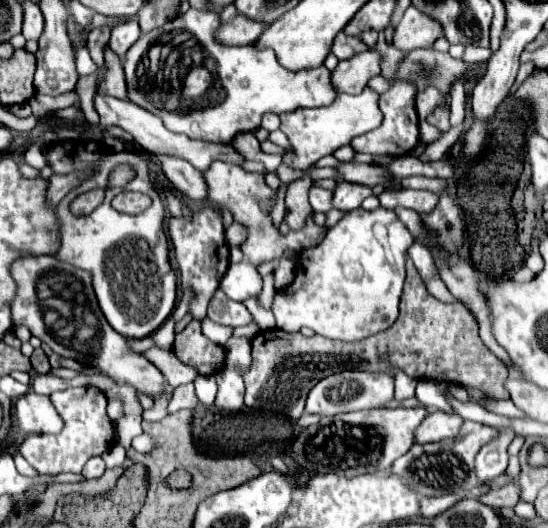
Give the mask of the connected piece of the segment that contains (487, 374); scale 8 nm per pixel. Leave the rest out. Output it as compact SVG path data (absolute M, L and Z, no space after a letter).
M406 266L400 316L388 330L380 334L360 342L340 342L324 336L308 338L300 332L288 334L278 328L254 336L252 364L244 374L244 404L248 408L262 408L276 414L286 414L290 420L298 420L302 416L306 396L316 382L342 370L384 372L388 376L394 376L396 370L402 370L414 380L458 384L480 392L484 390L486 396L504 400L510 398L508 390L504 388L506 368L480 340L478 324L470 312L462 304L444 304L432 298L414 266Z

